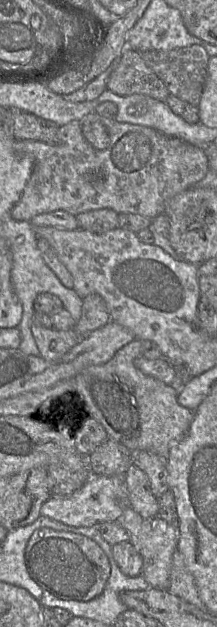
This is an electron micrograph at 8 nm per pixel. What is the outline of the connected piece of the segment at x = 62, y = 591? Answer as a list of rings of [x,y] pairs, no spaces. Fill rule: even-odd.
[[[40,528],[31,535],[25,550],[30,576],[55,598],[63,601],[88,602],[105,590],[110,563],[101,547],[92,539],[75,532]]]

